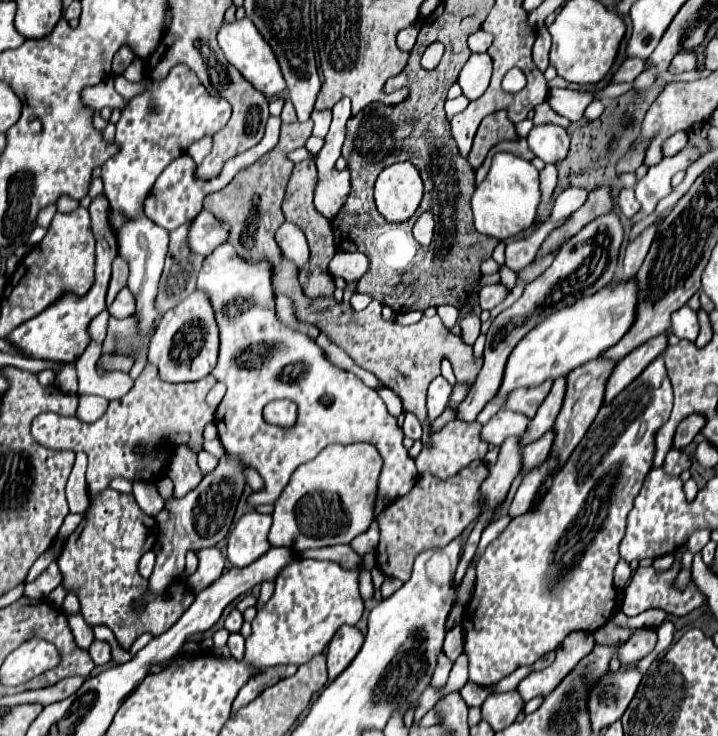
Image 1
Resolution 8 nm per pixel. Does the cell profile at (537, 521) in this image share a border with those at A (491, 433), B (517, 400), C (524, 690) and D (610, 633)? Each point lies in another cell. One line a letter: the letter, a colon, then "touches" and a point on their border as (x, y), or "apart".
A: apart
B: apart
C: touches (570, 633)
D: touches (602, 626)

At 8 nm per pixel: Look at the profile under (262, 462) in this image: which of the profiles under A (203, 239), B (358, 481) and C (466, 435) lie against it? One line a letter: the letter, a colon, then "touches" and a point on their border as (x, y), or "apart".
A: touches (215, 248)
B: touches (340, 444)
C: touches (416, 467)

